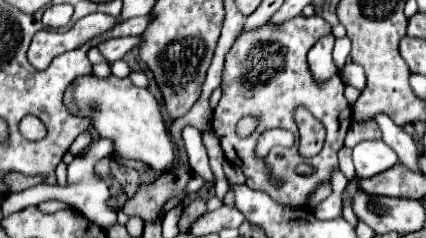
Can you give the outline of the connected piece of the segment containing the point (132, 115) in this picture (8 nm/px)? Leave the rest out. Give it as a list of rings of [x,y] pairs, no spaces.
[[[79,76],[63,94],[63,104],[73,116],[89,118],[101,138],[113,140],[113,152],[127,160],[141,160],[155,170],[175,164],[175,144],[163,124],[161,108],[149,90],[135,86],[129,78]]]

